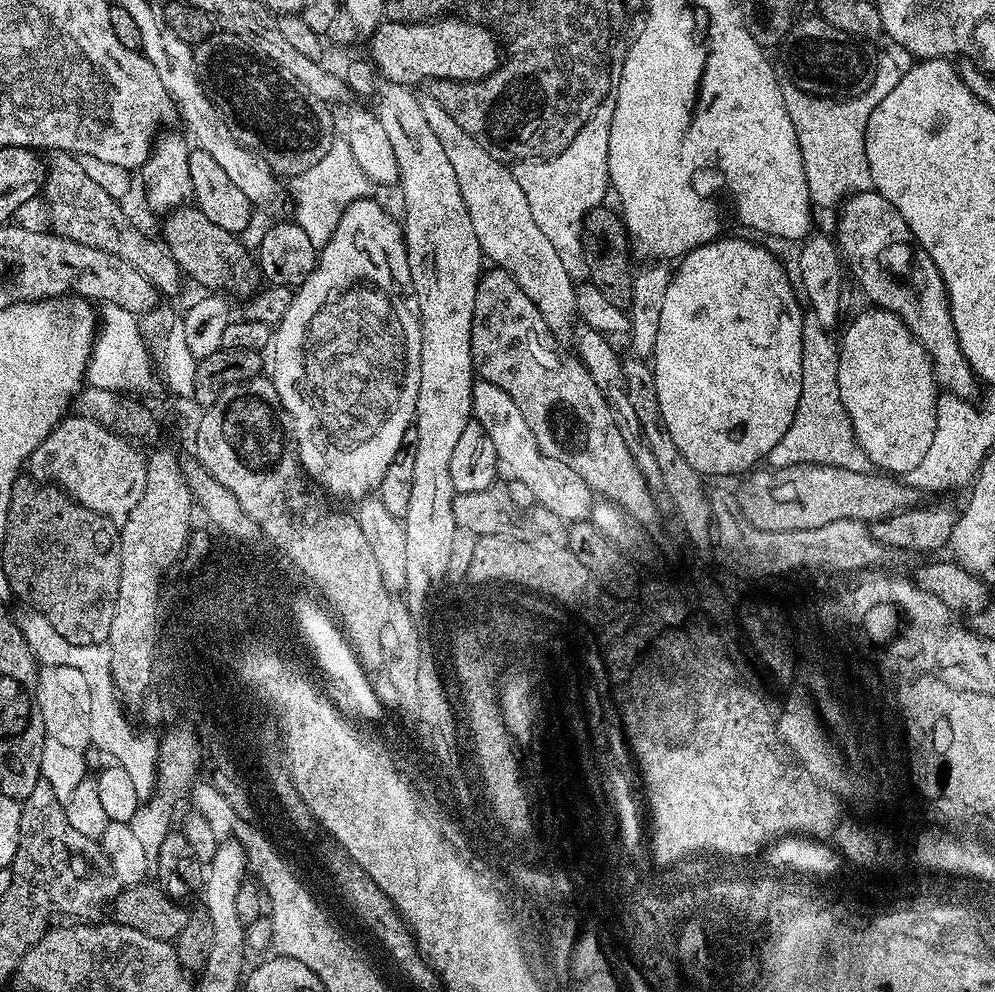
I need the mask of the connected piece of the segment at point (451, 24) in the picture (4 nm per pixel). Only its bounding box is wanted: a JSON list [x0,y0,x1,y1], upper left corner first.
[370,14,501,86]

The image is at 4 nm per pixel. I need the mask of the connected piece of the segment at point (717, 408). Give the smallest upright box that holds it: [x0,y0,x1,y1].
[650,236,806,478]

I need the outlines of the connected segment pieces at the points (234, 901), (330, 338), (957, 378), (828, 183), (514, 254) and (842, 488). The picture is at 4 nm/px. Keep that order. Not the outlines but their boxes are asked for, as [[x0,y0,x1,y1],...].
[[202,838,249,972],[270,198,422,502],[856,267,978,399],[783,53,902,207],[419,95,576,316],[736,464,922,531]]

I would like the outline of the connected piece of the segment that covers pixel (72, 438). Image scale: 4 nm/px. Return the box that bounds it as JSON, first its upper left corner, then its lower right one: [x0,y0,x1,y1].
[28,415,147,518]

